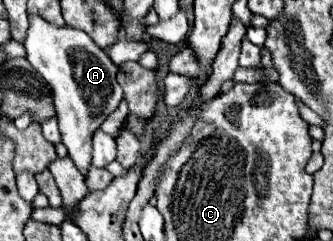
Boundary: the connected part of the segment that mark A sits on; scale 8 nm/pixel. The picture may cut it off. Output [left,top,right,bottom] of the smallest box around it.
[24,16,122,178]

